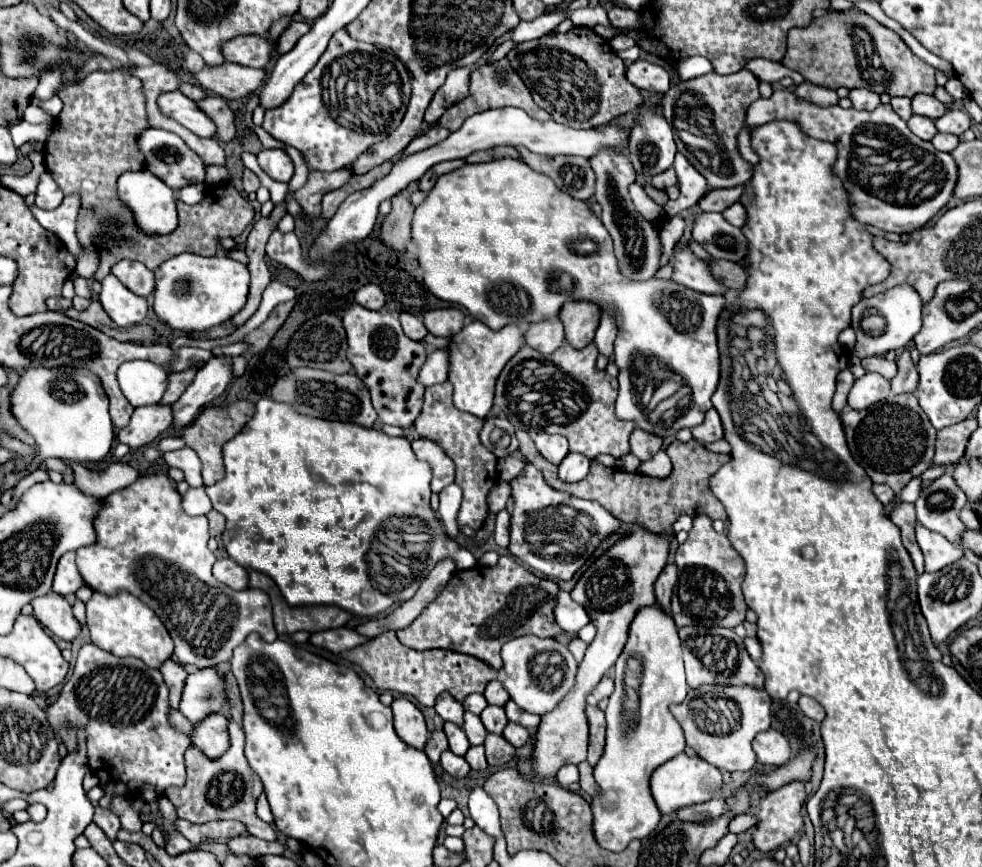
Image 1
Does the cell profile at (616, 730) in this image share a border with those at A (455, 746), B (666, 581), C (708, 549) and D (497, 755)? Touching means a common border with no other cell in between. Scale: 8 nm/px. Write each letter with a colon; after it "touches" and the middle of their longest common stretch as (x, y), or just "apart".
A: apart
B: touches (662, 609)
C: touches (674, 621)
D: apart

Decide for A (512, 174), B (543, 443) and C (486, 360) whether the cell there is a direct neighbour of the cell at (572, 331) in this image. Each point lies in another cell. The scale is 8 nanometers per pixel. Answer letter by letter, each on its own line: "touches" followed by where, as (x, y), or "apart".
A: touches (580, 299)
B: apart
C: apart

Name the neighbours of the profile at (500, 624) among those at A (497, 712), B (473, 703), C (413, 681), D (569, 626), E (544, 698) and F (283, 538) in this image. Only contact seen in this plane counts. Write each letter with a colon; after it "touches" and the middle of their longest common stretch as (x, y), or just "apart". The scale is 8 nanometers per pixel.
A: apart
B: apart
C: touches (445, 649)
D: touches (553, 614)
E: touches (517, 637)
F: touches (467, 569)

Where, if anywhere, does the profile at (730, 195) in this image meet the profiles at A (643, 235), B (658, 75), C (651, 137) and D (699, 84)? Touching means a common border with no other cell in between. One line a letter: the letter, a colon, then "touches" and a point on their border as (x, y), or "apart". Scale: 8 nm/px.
A: apart
B: apart
C: apart
D: touches (727, 187)

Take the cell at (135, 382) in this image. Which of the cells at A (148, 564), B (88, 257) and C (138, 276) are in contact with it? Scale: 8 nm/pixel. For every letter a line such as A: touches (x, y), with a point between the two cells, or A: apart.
A: apart
B: apart
C: apart

